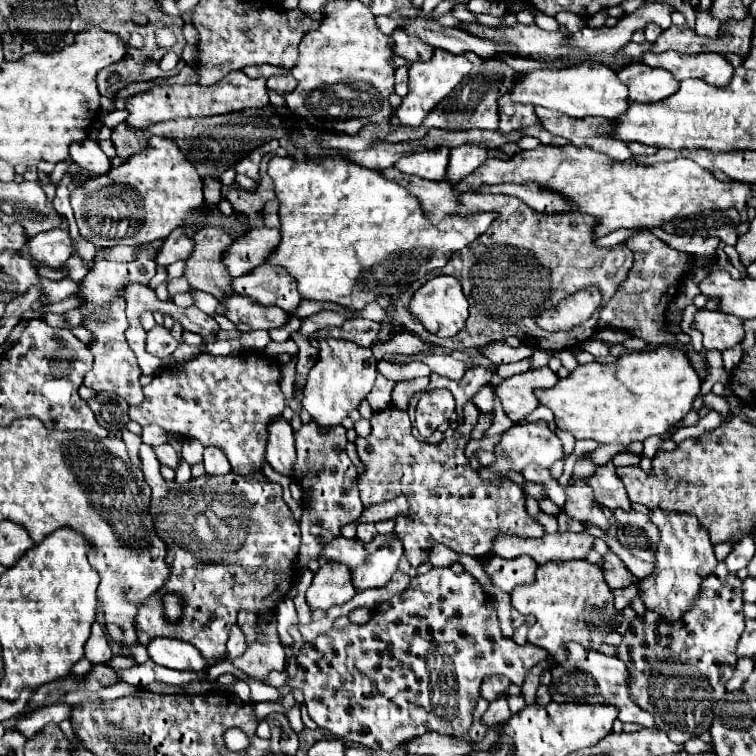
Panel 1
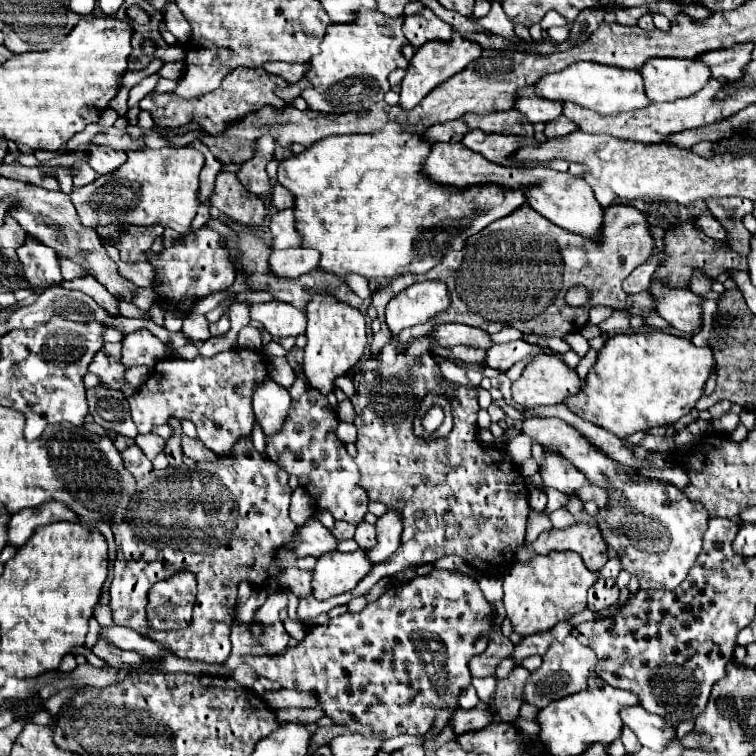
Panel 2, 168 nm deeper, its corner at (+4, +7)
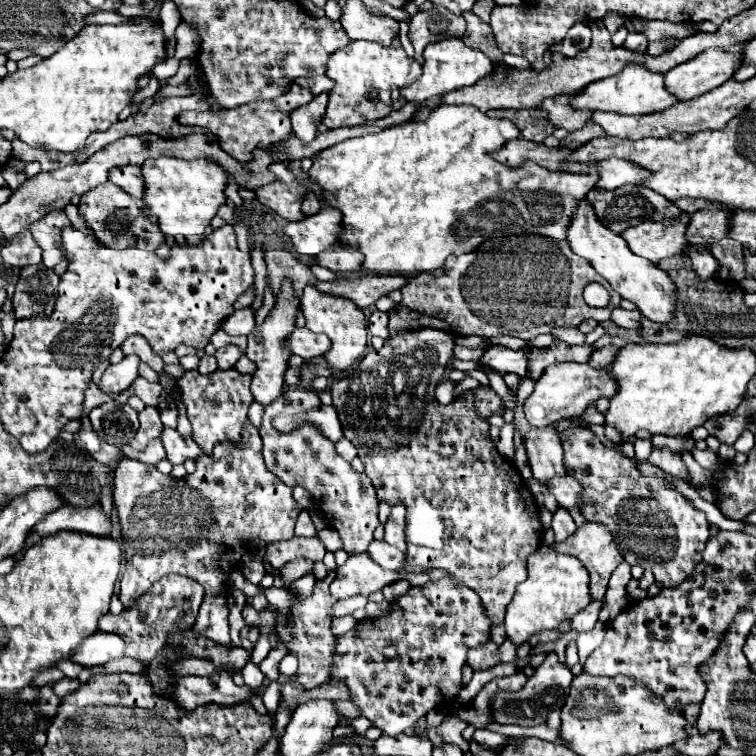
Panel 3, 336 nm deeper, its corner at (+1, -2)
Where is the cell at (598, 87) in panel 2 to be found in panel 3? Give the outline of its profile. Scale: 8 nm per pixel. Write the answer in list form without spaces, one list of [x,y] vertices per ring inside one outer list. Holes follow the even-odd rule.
[[[626,67],[620,75],[594,81],[586,85],[582,91],[574,93],[570,99],[570,107],[574,109],[588,109],[588,111],[606,111],[606,113],[620,113],[620,115],[646,115],[664,111],[672,105],[676,105],[678,99],[674,95],[668,95],[664,87],[664,77],[660,73],[644,71],[644,67]]]

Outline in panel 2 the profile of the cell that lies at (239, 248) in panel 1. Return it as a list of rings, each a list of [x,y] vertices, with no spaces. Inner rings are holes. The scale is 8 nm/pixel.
[[[281,210],[273,214],[271,220],[271,234],[273,234],[273,250],[279,248],[291,248],[301,246],[301,236],[297,234],[297,228],[293,226],[293,210]]]

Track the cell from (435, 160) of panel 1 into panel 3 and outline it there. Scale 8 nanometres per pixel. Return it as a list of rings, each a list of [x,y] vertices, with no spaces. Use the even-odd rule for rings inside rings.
[[[586,197],[578,199],[578,207],[572,213],[570,225],[566,229],[566,239],[572,251],[588,259],[592,267],[612,285],[612,289],[620,293],[622,299],[632,301],[644,313],[644,317],[656,323],[670,323],[676,317],[676,309],[672,305],[676,301],[676,287],[670,275],[666,271],[660,271],[660,267],[654,263],[648,263],[648,259],[634,255],[628,249],[626,241],[598,219],[592,203]]]

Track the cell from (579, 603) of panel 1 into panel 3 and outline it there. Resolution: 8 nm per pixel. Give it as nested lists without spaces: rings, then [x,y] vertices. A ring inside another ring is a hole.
[[[542,545],[528,557],[528,579],[516,587],[516,593],[506,609],[506,635],[514,645],[528,641],[534,633],[556,629],[562,621],[574,617],[590,601],[588,571],[578,559],[570,555],[556,555],[550,547]]]

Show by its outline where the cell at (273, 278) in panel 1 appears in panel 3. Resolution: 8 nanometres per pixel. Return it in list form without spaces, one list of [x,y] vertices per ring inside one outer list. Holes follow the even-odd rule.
[[[330,247],[328,251],[322,251],[314,257],[316,265],[322,265],[330,271],[360,271],[360,253],[352,251],[352,247]]]

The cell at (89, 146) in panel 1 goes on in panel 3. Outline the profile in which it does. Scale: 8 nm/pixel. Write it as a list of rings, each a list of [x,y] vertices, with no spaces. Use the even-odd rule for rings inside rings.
[[[124,165],[124,167],[114,167],[108,173],[108,181],[124,189],[132,197],[142,195],[142,179],[140,179],[140,167],[136,165]]]

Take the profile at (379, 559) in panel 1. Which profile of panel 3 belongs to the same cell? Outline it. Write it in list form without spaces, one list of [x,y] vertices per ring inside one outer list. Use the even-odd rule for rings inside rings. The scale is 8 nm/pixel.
[[[394,505],[392,513],[386,523],[386,535],[384,541],[398,547],[400,551],[406,551],[406,507],[404,505]]]

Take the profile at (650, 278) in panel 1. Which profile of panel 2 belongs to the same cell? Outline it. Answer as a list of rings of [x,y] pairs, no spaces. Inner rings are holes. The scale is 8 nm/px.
[[[683,222],[683,232],[679,230],[667,230],[665,234],[665,250],[667,250],[667,262],[661,264],[655,274],[653,280],[659,278],[661,282],[669,282],[671,286],[689,286],[691,274],[693,270],[703,270],[711,280],[715,280],[721,272],[735,272],[735,270],[747,270],[747,258],[743,254],[733,252],[727,244],[717,242],[715,238],[709,238],[705,234],[701,234],[701,230],[697,230],[695,222]]]

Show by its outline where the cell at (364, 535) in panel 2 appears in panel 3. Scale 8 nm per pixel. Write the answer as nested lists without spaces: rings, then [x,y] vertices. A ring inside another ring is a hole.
[[[372,539],[372,543],[368,545],[366,553],[370,555],[372,561],[376,561],[380,567],[384,569],[400,569],[402,563],[404,563],[404,553],[402,551],[396,551],[396,547],[384,543],[384,541],[376,541]]]

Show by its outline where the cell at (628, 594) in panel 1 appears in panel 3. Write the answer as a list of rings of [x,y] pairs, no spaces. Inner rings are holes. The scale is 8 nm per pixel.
[[[592,601],[584,611],[580,611],[580,615],[574,615],[572,617],[572,629],[590,631],[598,621],[600,607],[602,607],[602,601]]]

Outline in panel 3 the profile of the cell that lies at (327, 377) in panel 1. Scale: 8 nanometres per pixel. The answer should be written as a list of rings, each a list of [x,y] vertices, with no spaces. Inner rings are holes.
[[[306,287],[300,297],[300,307],[306,317],[306,327],[312,333],[324,333],[330,337],[332,347],[324,353],[324,359],[330,367],[350,367],[354,361],[362,359],[366,353],[368,327],[364,313],[350,299],[336,299],[332,295],[324,295],[314,287]]]

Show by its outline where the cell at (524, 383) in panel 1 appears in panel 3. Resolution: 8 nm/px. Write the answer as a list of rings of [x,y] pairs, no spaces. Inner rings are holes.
[[[578,363],[550,365],[544,371],[544,375],[540,375],[536,379],[534,391],[524,403],[524,413],[526,413],[526,419],[530,425],[546,427],[564,417],[582,415],[590,403],[594,403],[602,395],[610,399],[614,393],[616,393],[616,383],[612,379],[610,369],[594,369],[590,365],[578,365]]]

